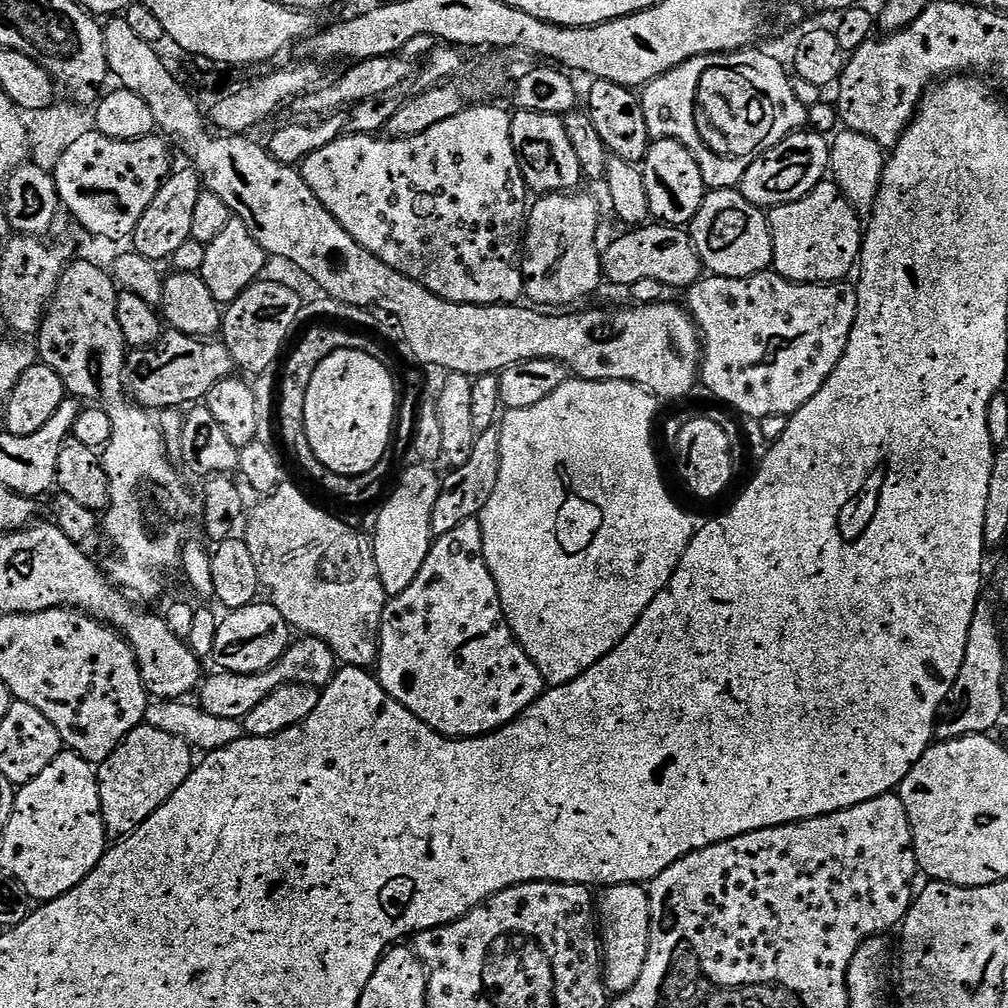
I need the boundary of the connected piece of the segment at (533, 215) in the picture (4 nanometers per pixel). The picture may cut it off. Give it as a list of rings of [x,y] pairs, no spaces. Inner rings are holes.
[[[544,194],[531,205],[522,245],[524,296],[533,305],[560,310],[563,304],[576,306],[602,280],[602,252],[596,249],[596,227],[600,224],[600,204],[592,196]]]

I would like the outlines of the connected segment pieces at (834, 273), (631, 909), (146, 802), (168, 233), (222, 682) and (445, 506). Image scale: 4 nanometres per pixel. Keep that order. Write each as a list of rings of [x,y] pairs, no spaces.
[[[825,182],[819,184],[814,190],[810,190],[810,194],[806,194],[806,198],[798,198],[798,202],[790,202],[783,204],[777,208],[771,209],[767,213],[768,225],[772,231],[772,262],[771,267],[782,278],[794,281],[795,284],[834,284],[837,282],[844,282],[849,279],[848,275],[853,275],[854,269],[857,267],[860,259],[860,245],[862,243],[862,220],[858,217],[857,209],[853,208],[851,202],[847,200],[842,194],[840,187],[834,182]]]
[[[614,884],[605,887],[603,892],[602,967],[604,982],[609,993],[619,994],[631,990],[644,969],[652,925],[650,902],[647,891],[639,884]]]
[[[145,723],[136,727],[114,754],[98,765],[100,809],[107,835],[123,838],[137,832],[186,782],[194,770],[192,756],[193,748],[182,742],[182,738],[174,738],[166,730],[154,730],[154,726]]]
[[[195,167],[173,171],[158,190],[154,202],[146,206],[142,222],[138,222],[136,231],[130,237],[131,243],[136,243],[135,251],[155,262],[167,261],[176,253],[178,246],[182,246],[182,242],[192,239],[194,206],[198,206],[201,191],[202,180]]]
[[[296,638],[288,645],[282,658],[274,666],[264,672],[254,674],[238,674],[237,672],[217,671],[217,676],[212,676],[203,681],[198,689],[198,703],[201,708],[210,714],[218,714],[218,718],[230,718],[243,721],[262,698],[274,694],[279,688],[287,684],[310,684],[314,688],[323,689],[328,685],[338,671],[336,655],[326,646],[326,642],[311,638]]]
[[[494,426],[490,430],[479,433],[474,454],[470,454],[470,462],[466,462],[466,466],[449,471],[449,476],[443,477],[440,497],[432,515],[433,537],[450,534],[450,530],[462,526],[462,522],[477,519],[486,502],[490,502],[490,494],[494,494],[498,486],[500,474],[500,431],[499,427]]]

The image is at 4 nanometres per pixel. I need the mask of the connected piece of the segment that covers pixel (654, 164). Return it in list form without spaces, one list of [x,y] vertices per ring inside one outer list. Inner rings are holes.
[[[679,140],[652,142],[643,160],[642,171],[646,182],[646,198],[650,198],[651,219],[669,226],[691,225],[706,195],[702,170],[692,151]]]

